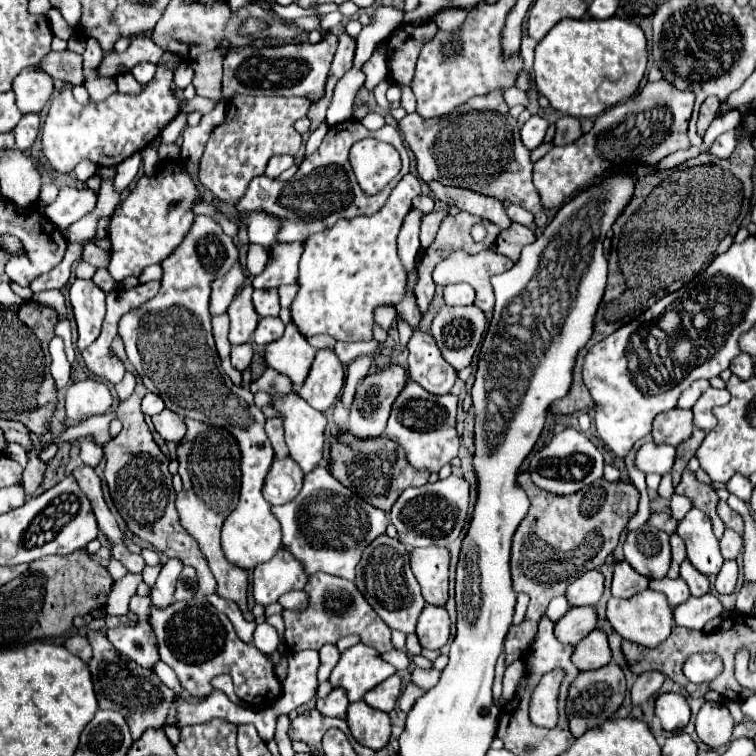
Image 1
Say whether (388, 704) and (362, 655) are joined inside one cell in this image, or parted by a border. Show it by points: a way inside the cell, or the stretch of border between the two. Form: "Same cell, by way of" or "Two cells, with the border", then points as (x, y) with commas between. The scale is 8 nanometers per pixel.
Two cells, with the border (363, 700), (364, 695), (370, 689), (396, 674)

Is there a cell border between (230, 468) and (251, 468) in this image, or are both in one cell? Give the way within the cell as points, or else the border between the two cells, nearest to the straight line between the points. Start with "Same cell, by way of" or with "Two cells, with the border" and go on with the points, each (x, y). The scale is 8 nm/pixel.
Two cells, with the border (183, 418), (222, 426), (231, 431), (232, 435), (239, 441), (242, 452), (240, 496), (238, 506), (224, 521), (221, 530), (221, 547)

